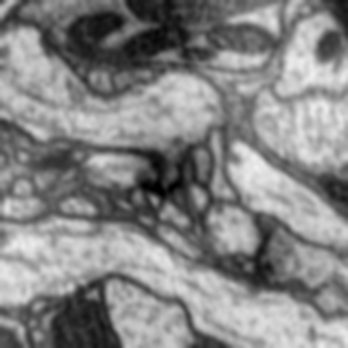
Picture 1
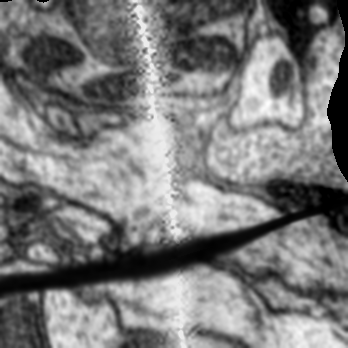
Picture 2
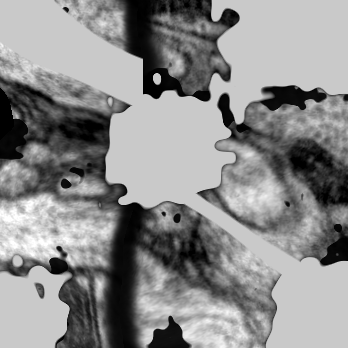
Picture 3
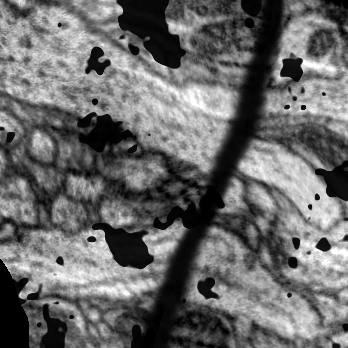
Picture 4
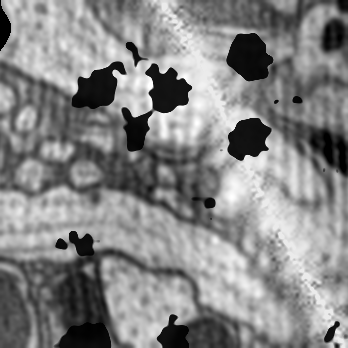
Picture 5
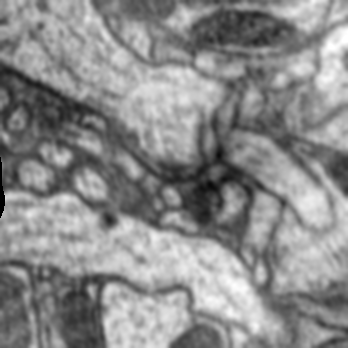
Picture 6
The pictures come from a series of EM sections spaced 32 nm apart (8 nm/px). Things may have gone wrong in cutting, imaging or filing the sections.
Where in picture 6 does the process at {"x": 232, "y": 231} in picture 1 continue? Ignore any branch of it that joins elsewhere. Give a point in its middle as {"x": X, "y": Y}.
{"x": 234, "y": 202}

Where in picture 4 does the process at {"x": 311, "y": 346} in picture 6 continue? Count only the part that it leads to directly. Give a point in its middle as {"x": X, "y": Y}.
{"x": 334, "y": 312}

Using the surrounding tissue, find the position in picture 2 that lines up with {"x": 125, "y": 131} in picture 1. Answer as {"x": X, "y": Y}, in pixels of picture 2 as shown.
{"x": 99, "y": 189}

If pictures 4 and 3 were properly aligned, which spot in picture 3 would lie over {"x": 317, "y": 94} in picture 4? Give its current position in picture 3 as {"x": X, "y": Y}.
{"x": 321, "y": 107}

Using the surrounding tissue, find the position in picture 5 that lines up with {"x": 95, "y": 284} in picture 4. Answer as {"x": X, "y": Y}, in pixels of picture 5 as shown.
{"x": 43, "y": 248}

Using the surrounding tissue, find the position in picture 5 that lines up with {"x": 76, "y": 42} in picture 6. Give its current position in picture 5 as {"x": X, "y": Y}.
{"x": 70, "y": 38}

